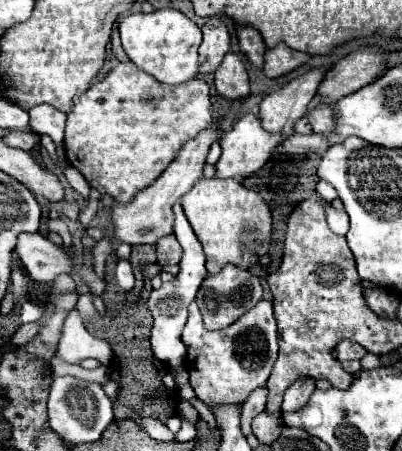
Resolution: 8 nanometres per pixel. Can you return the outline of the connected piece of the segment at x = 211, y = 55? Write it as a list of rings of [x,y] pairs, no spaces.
[[[214,16],[208,20],[208,24],[202,28],[204,40],[200,44],[200,58],[198,58],[198,74],[214,74],[220,62],[224,60],[224,54],[230,52],[230,36],[226,24]]]

